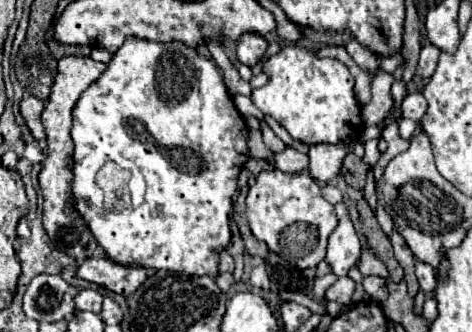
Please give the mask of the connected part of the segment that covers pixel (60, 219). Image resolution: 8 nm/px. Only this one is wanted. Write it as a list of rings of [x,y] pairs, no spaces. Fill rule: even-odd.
[[[63,57],[59,61],[59,73],[55,77],[55,83],[51,87],[51,95],[45,103],[45,109],[41,113],[41,123],[47,133],[47,147],[45,163],[39,173],[39,187],[43,195],[43,227],[51,239],[51,245],[75,261],[83,261],[91,257],[91,253],[97,247],[97,241],[93,241],[93,235],[89,233],[85,221],[81,221],[81,215],[77,213],[73,205],[73,193],[71,193],[71,169],[73,169],[73,139],[71,139],[71,111],[81,97],[81,93],[101,77],[101,73],[107,69],[105,63],[97,63],[91,57]]]

